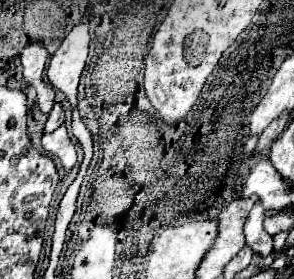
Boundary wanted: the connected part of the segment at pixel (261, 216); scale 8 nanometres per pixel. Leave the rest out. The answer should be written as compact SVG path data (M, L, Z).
M257 202L249 212L249 218L245 224L245 238L247 238L247 246L255 254L265 258L273 252L273 236L263 230L263 220L265 220L265 208L261 206L261 202Z

